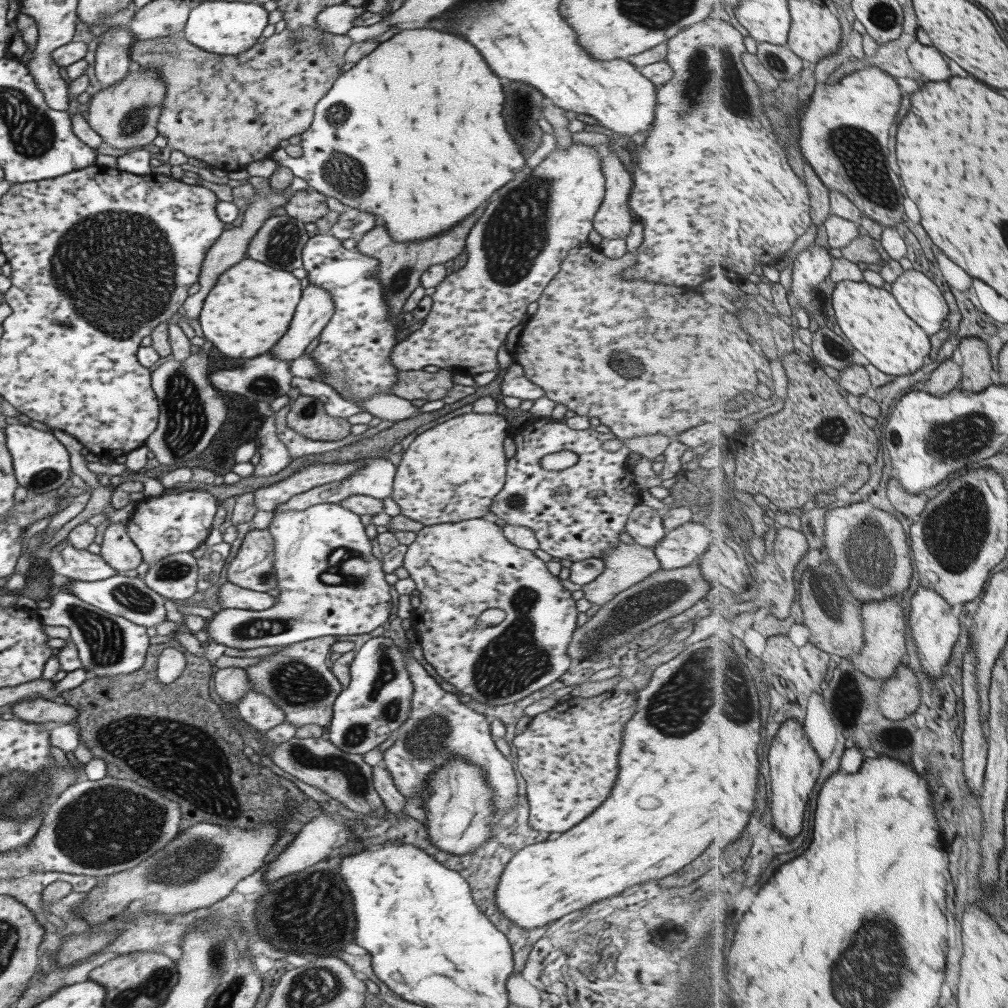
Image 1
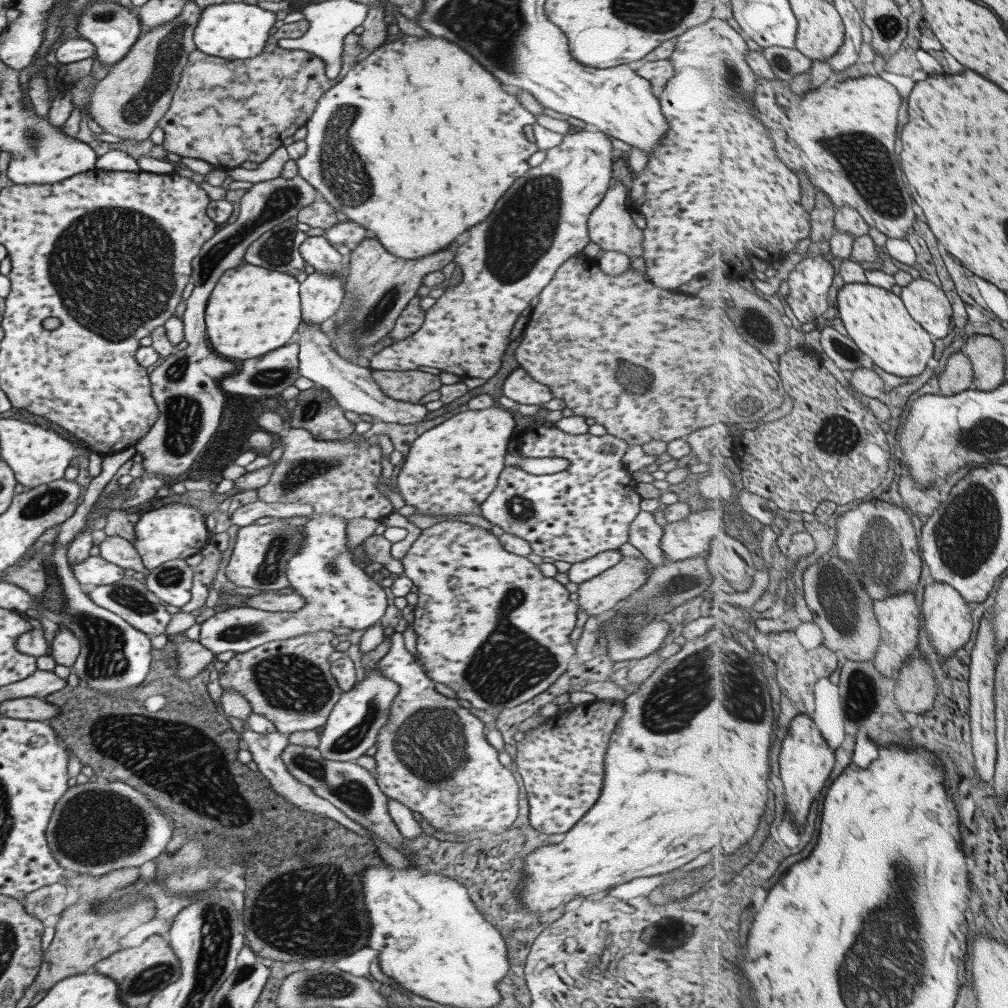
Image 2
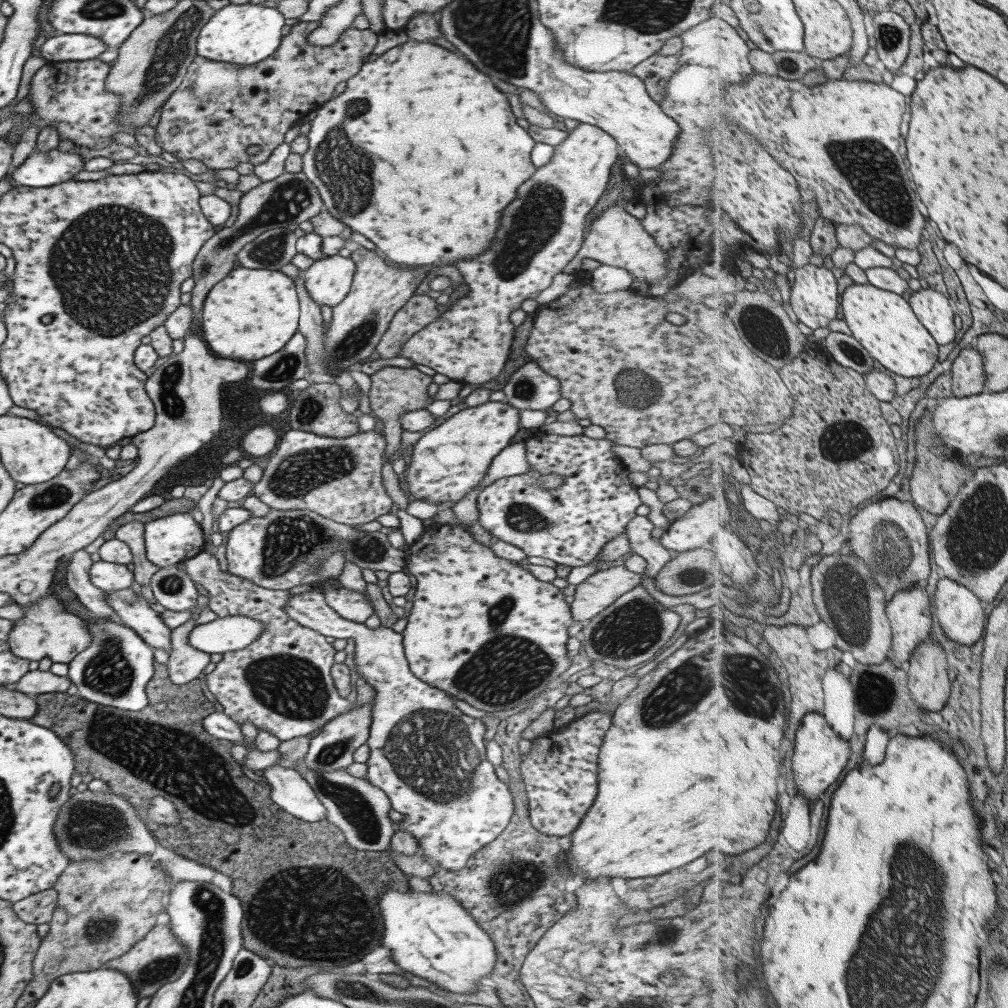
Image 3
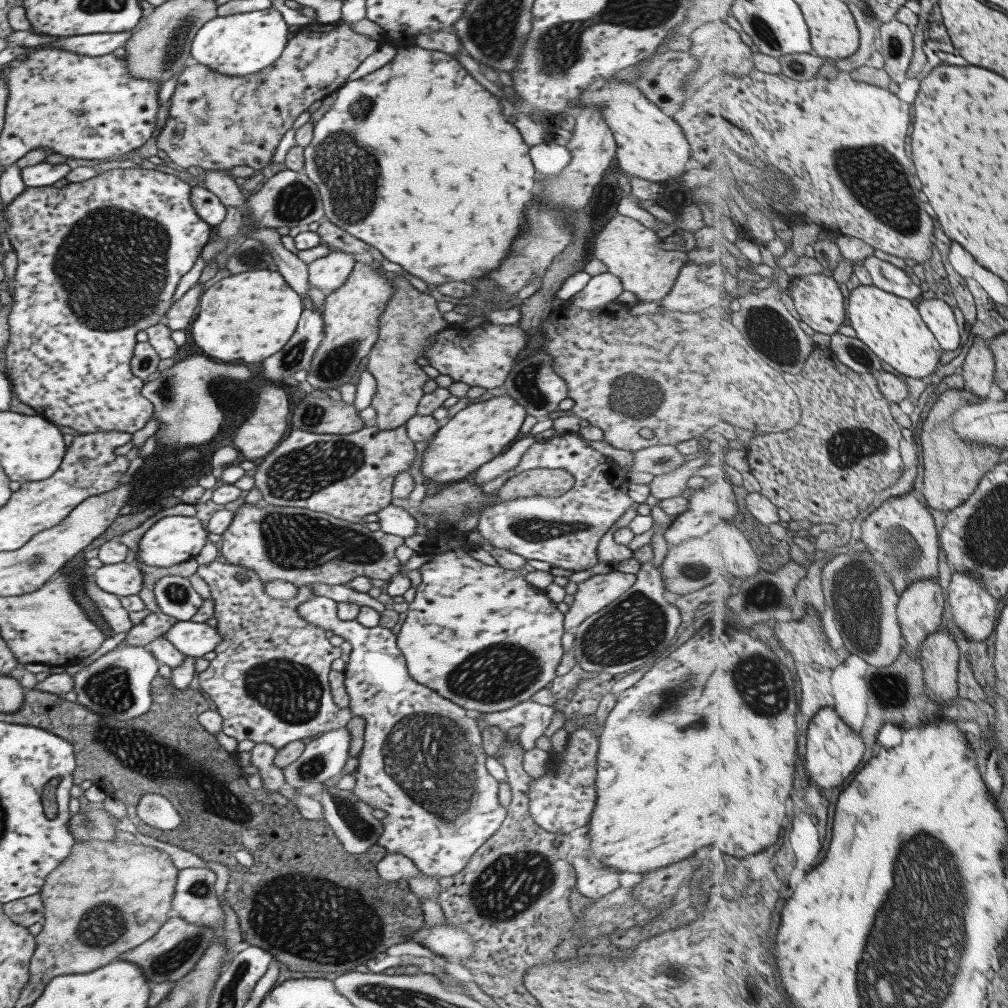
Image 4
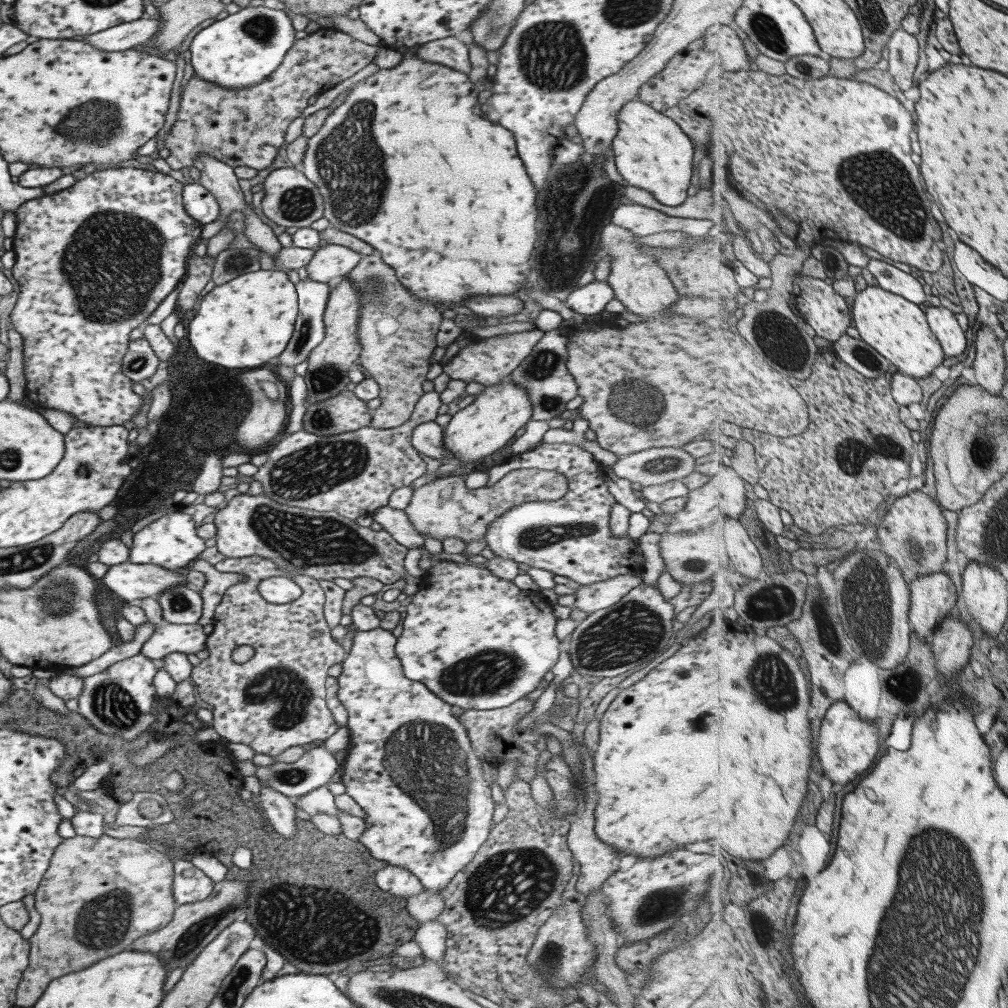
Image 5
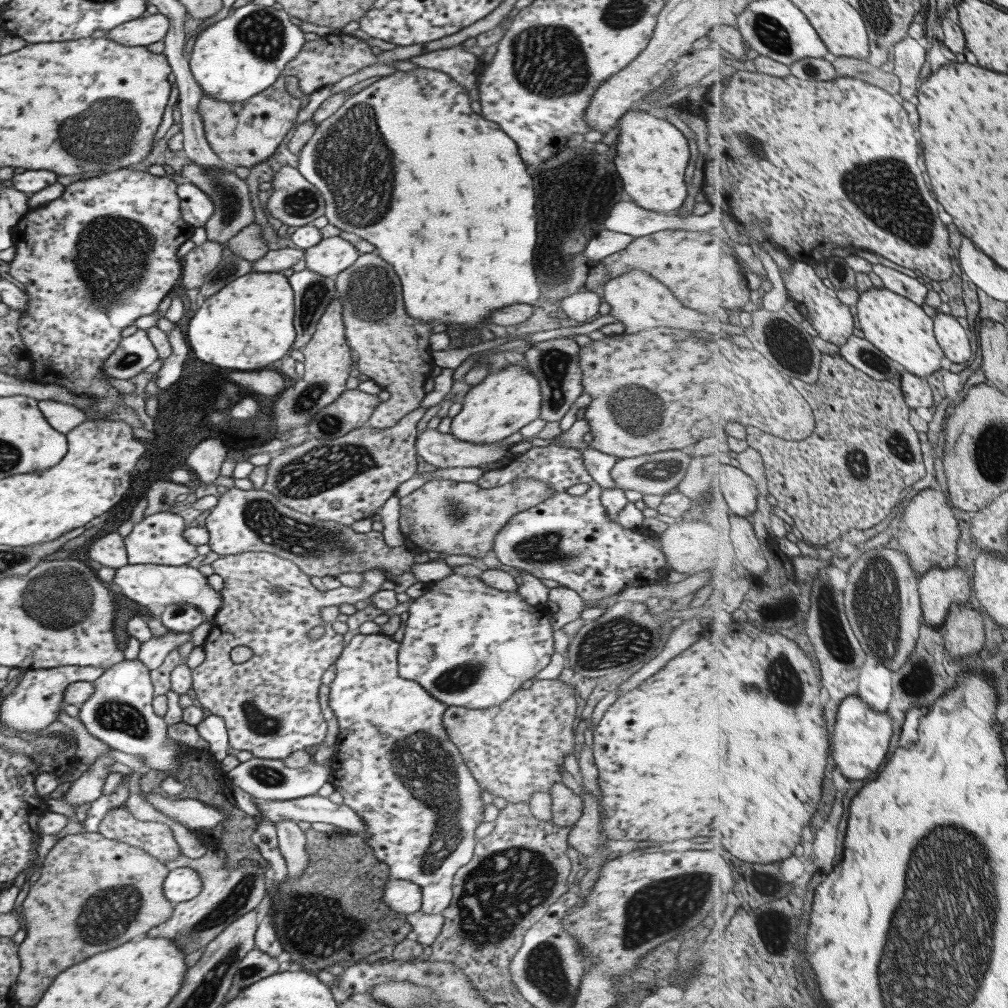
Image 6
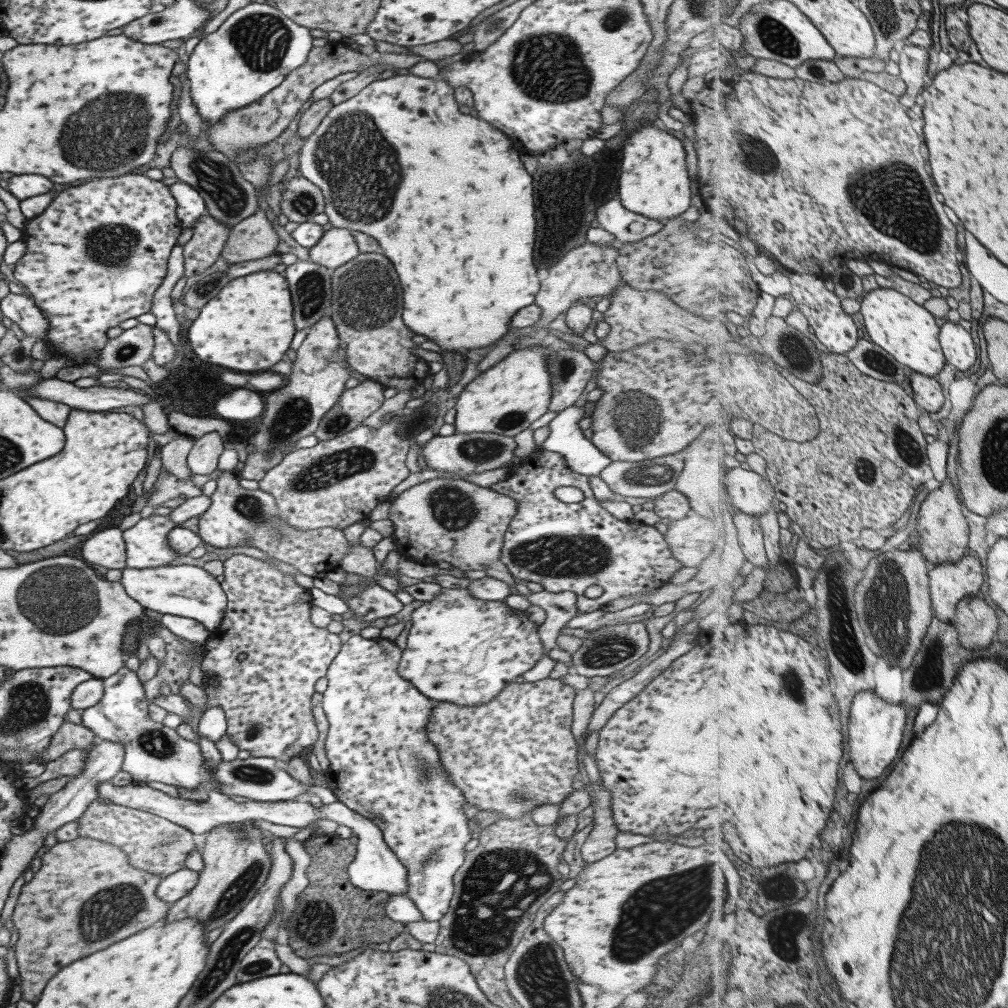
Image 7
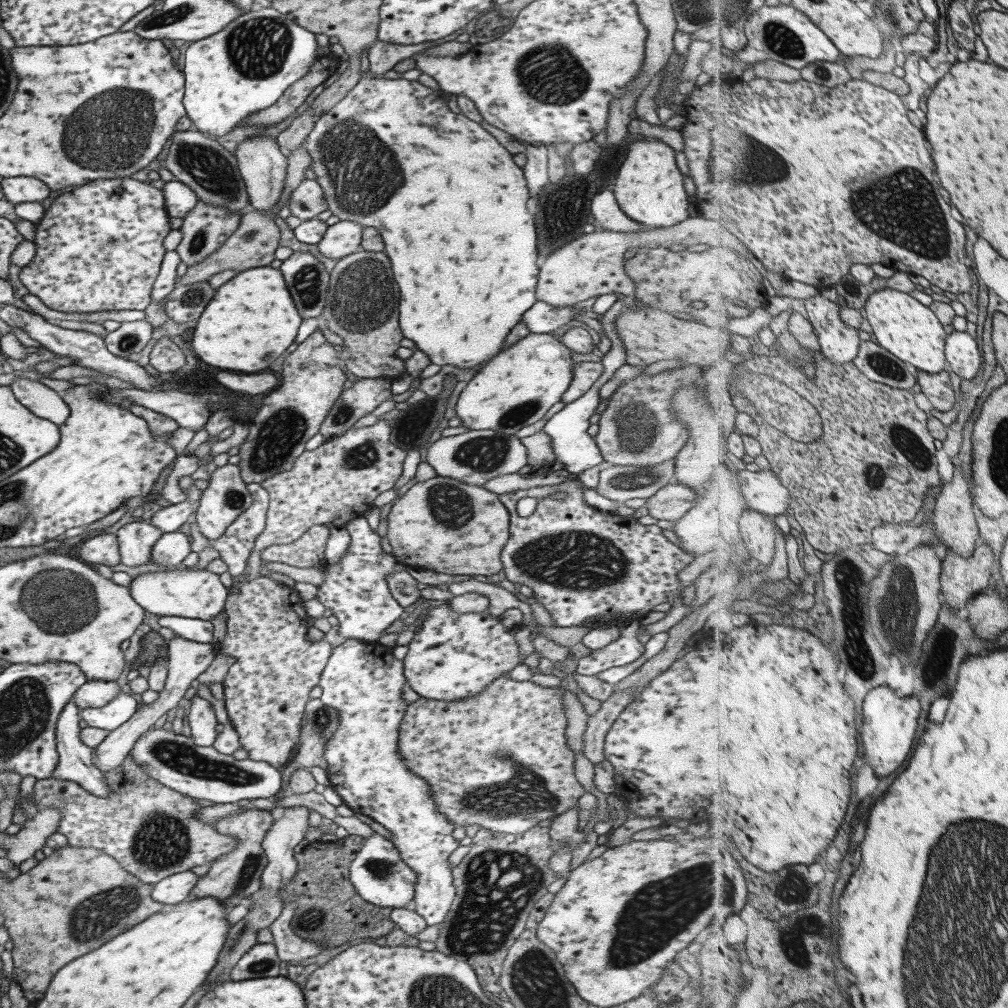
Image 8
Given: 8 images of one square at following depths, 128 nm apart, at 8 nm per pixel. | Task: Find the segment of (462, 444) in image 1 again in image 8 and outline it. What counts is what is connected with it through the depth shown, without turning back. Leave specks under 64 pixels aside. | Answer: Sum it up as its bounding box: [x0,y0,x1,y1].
[454,333,574,435]

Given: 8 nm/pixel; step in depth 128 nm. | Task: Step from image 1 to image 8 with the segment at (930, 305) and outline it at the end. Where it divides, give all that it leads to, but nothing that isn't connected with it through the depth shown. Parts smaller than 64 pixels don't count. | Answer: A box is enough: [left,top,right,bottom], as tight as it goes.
[946,329,984,380]

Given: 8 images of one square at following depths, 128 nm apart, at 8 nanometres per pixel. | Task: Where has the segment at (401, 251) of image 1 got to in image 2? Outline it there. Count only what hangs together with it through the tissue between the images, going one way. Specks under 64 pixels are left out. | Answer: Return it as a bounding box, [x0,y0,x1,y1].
[335,236,458,347]

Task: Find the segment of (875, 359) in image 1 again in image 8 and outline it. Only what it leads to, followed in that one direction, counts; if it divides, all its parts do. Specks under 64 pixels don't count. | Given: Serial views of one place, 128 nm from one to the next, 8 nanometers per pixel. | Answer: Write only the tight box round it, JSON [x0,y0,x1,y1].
[865,287,950,374]

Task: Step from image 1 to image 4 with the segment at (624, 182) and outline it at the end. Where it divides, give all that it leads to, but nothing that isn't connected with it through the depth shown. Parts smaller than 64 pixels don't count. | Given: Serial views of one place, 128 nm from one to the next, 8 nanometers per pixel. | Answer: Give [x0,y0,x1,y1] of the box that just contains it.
[593,215,692,303]

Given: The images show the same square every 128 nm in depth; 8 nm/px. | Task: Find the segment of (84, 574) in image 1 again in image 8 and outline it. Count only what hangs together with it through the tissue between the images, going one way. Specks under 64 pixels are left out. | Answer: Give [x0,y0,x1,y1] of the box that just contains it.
[127,568,229,622]

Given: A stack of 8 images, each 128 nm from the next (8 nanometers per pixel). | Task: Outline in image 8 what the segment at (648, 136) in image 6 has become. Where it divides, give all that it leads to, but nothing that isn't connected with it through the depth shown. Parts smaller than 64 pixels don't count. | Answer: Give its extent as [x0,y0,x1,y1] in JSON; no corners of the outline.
[612,138,692,229]

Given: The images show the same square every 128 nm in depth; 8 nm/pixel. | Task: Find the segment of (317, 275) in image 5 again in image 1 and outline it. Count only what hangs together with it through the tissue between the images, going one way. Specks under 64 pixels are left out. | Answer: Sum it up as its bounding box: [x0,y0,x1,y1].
[271,284,333,362]

